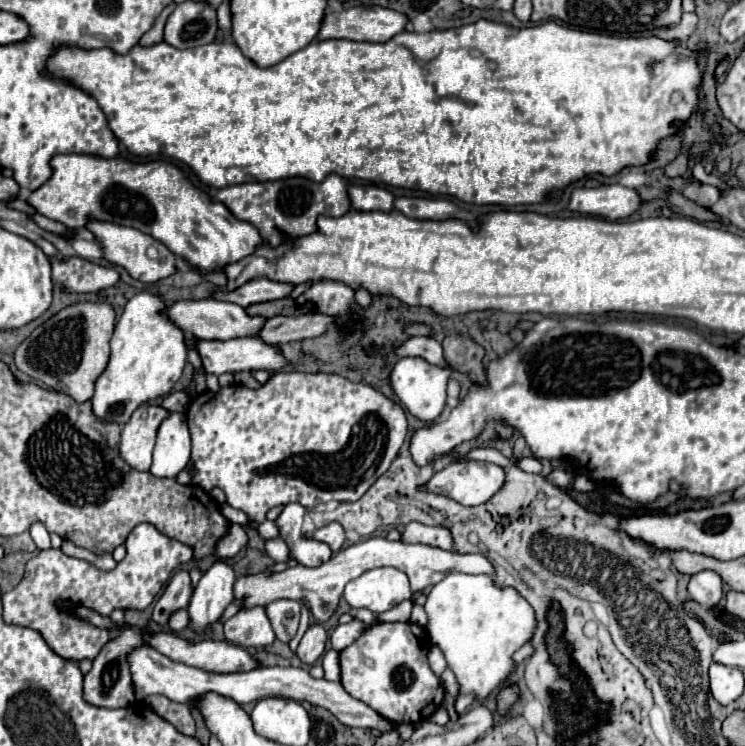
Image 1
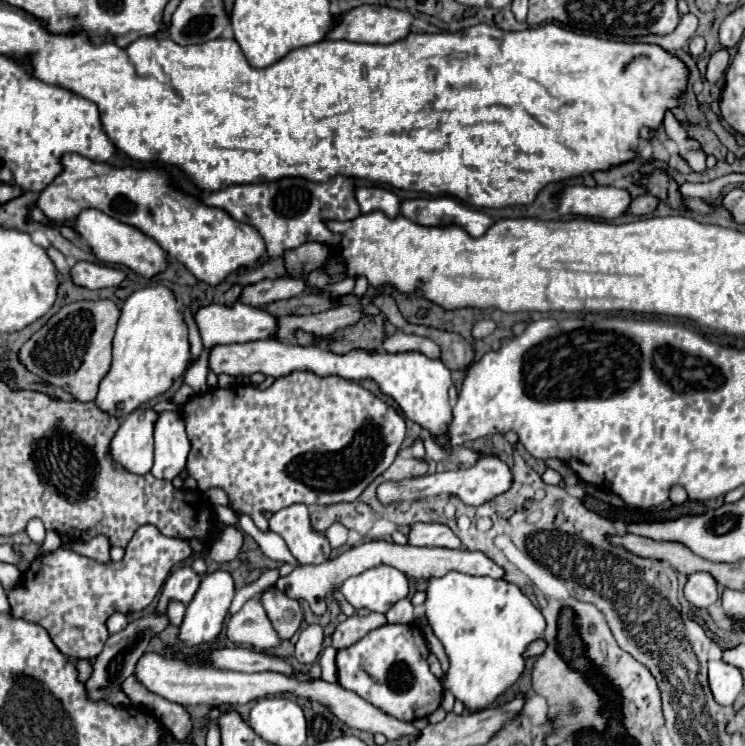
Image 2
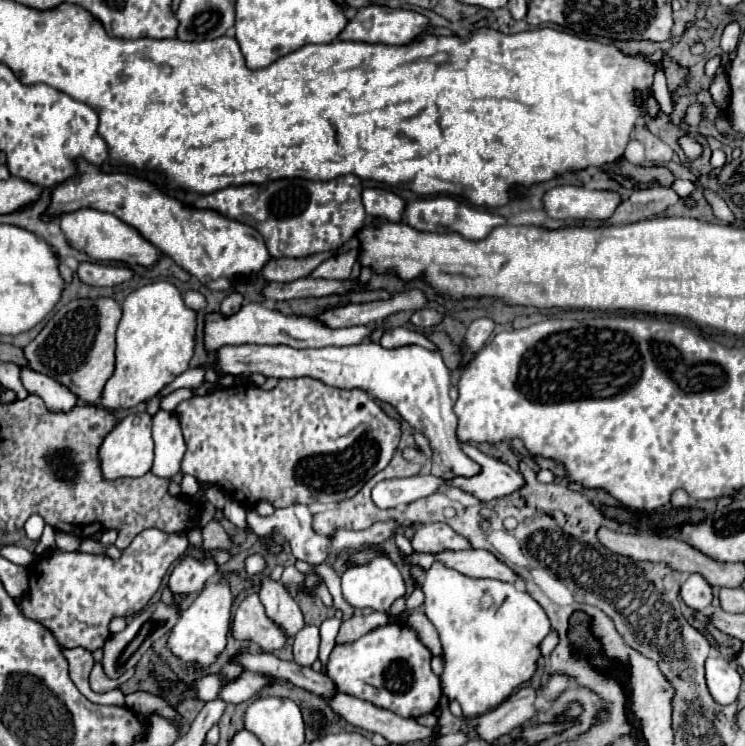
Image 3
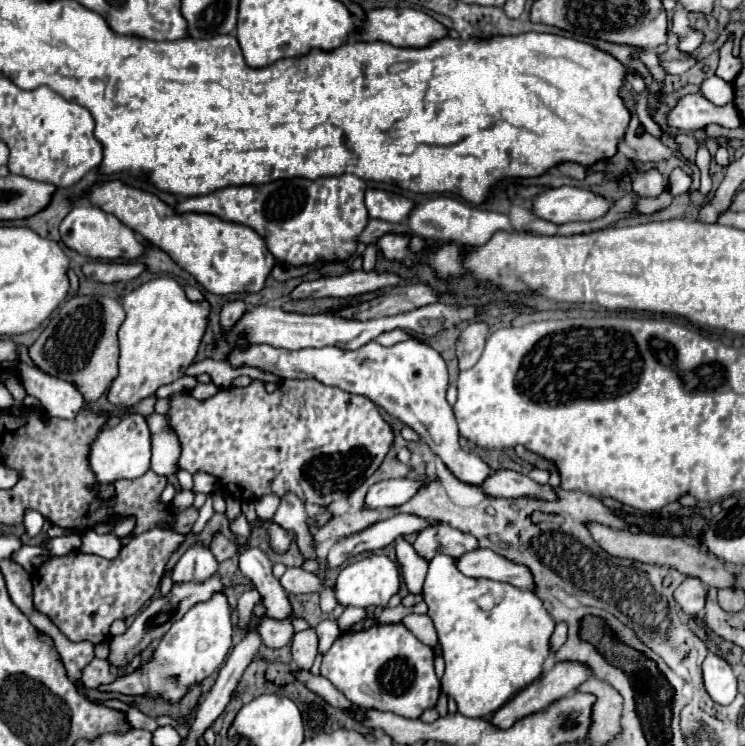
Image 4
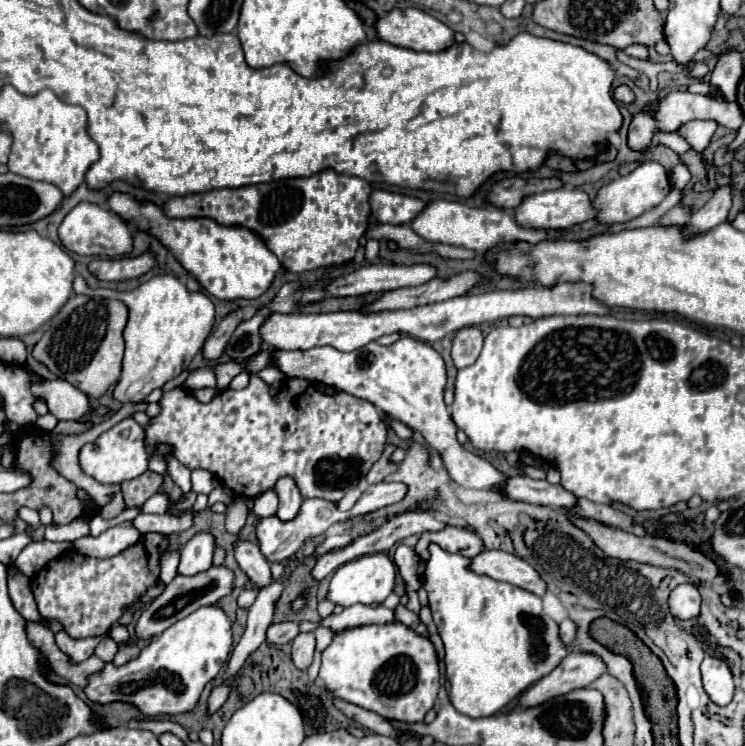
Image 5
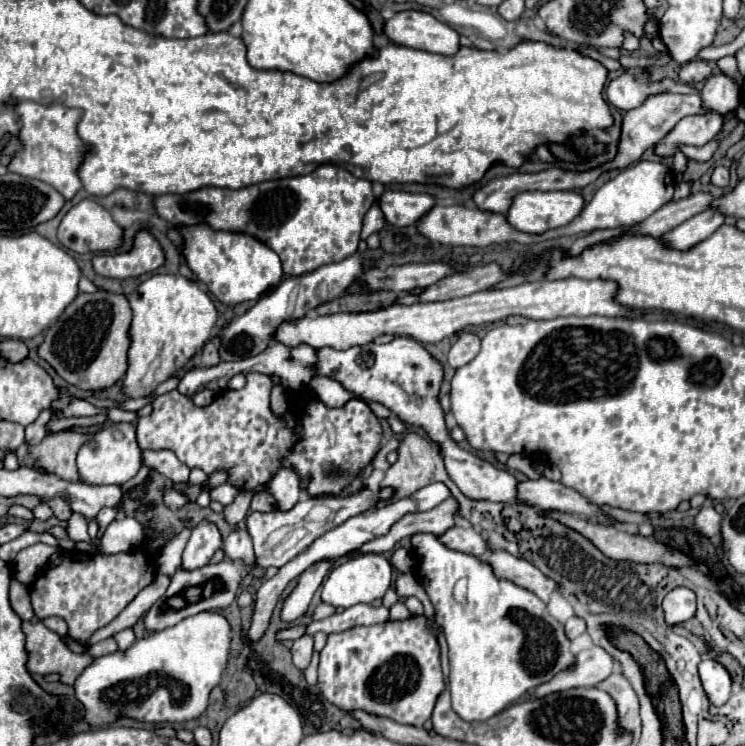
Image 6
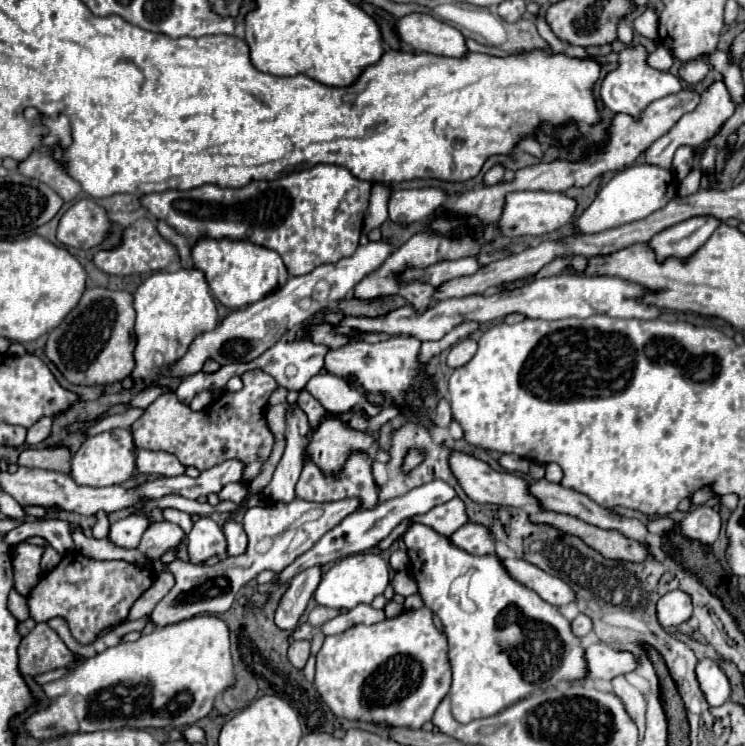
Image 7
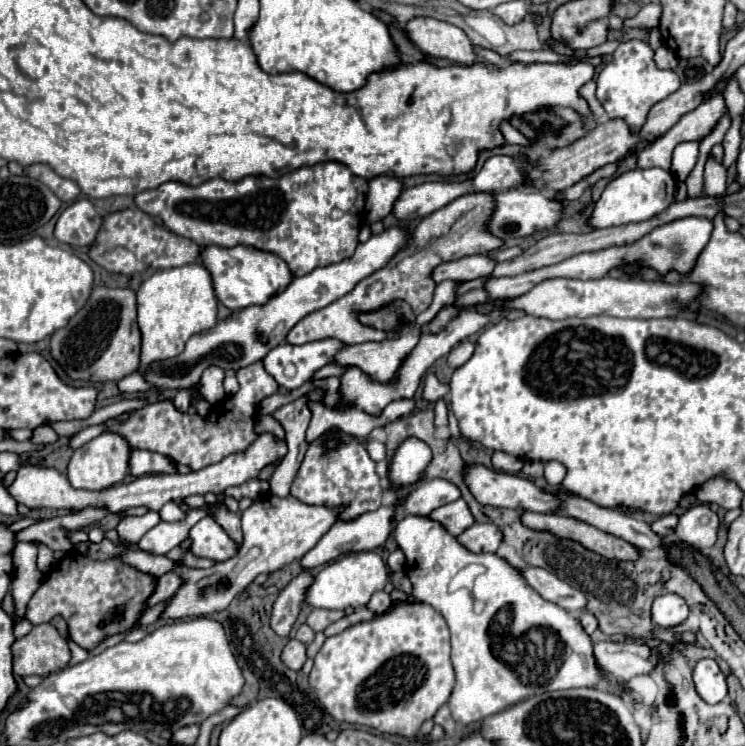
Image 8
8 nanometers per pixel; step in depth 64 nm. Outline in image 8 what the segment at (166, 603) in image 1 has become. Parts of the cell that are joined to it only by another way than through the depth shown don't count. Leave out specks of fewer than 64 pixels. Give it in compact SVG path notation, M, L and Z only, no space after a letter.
M204 516L198 524L190 528L190 540L192 540L190 552L200 558L224 562L238 552L234 542L228 538L228 534L212 516Z

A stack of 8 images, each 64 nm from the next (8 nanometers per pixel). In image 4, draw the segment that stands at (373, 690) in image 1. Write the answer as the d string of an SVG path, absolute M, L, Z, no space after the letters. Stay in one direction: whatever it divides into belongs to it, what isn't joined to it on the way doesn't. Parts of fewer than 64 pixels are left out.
M376 624L364 632L340 634L324 654L320 674L350 702L364 708L390 710L404 718L418 718L424 710L434 708L440 696L440 680L434 674L432 648L422 644L404 624Z

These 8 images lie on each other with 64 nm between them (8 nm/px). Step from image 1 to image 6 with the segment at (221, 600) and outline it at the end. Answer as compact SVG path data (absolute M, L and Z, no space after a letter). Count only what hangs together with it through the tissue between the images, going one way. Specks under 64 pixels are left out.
M198 612L184 618L172 628L150 634L144 640L136 640L126 652L96 658L78 678L76 696L80 706L80 720L98 726L104 722L114 722L120 716L130 716L142 722L162 724L162 722L186 722L198 718L208 706L210 690L222 682L230 656L230 624L218 612Z

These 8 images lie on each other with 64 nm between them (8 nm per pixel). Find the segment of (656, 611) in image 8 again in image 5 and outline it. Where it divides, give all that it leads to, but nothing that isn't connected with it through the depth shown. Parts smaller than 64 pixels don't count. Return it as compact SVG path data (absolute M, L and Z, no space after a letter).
M680 584L672 590L670 594L670 612L680 618L680 620L690 620L696 618L700 614L700 604L702 604L702 596L696 584Z

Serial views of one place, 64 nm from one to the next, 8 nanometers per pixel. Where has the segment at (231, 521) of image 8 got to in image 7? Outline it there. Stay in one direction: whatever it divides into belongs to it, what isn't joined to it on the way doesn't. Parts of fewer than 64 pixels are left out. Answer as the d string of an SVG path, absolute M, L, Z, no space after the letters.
M236 522L226 524L224 526L224 534L226 534L226 542L228 542L226 556L240 556L240 554L246 552L248 536L246 536L242 524L236 524Z

